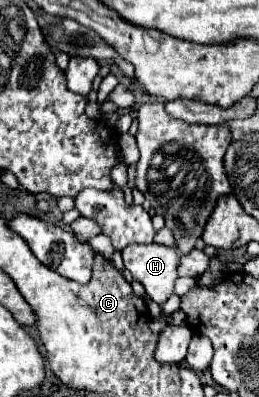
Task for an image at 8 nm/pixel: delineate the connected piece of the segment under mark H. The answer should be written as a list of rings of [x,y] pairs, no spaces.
[[[131,244],[121,250],[123,264],[159,306],[173,294],[179,252],[159,244]]]

